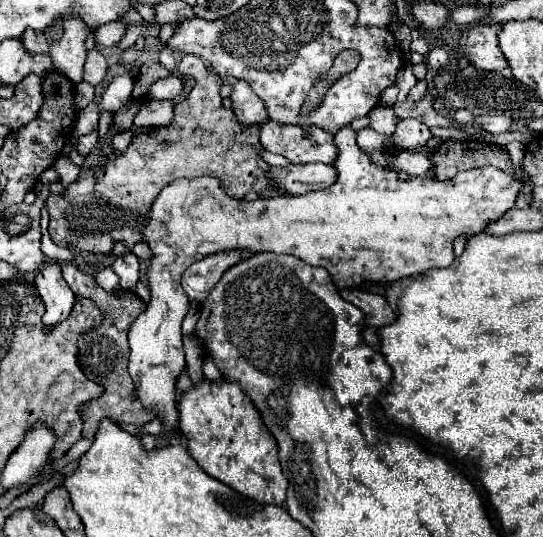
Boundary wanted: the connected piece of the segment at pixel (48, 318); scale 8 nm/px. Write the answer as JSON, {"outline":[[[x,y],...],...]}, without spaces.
{"outline":[[[51,262],[43,270],[37,270],[35,286],[37,286],[41,300],[47,306],[43,314],[43,324],[49,328],[65,320],[71,312],[71,306],[75,304],[75,294],[63,280],[61,266],[57,262]]]}

